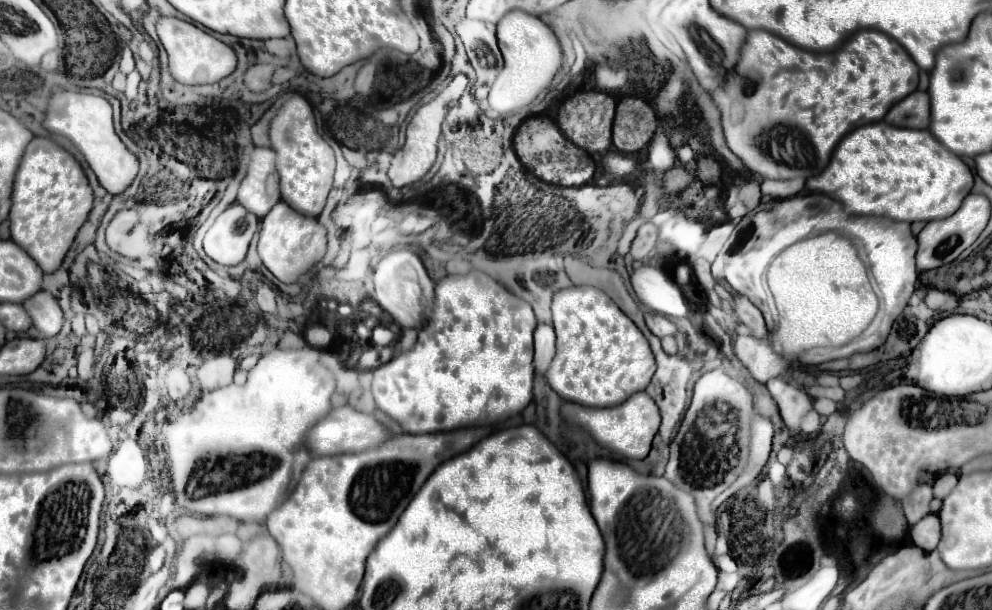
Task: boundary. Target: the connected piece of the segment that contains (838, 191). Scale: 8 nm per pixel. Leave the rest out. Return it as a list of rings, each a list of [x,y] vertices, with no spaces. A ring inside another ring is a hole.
[[[882,120],[846,134],[836,146],[830,166],[820,176],[808,178],[806,190],[818,190],[836,198],[850,214],[930,222],[954,214],[962,198],[972,190],[972,184],[970,168],[928,130],[896,128]]]

